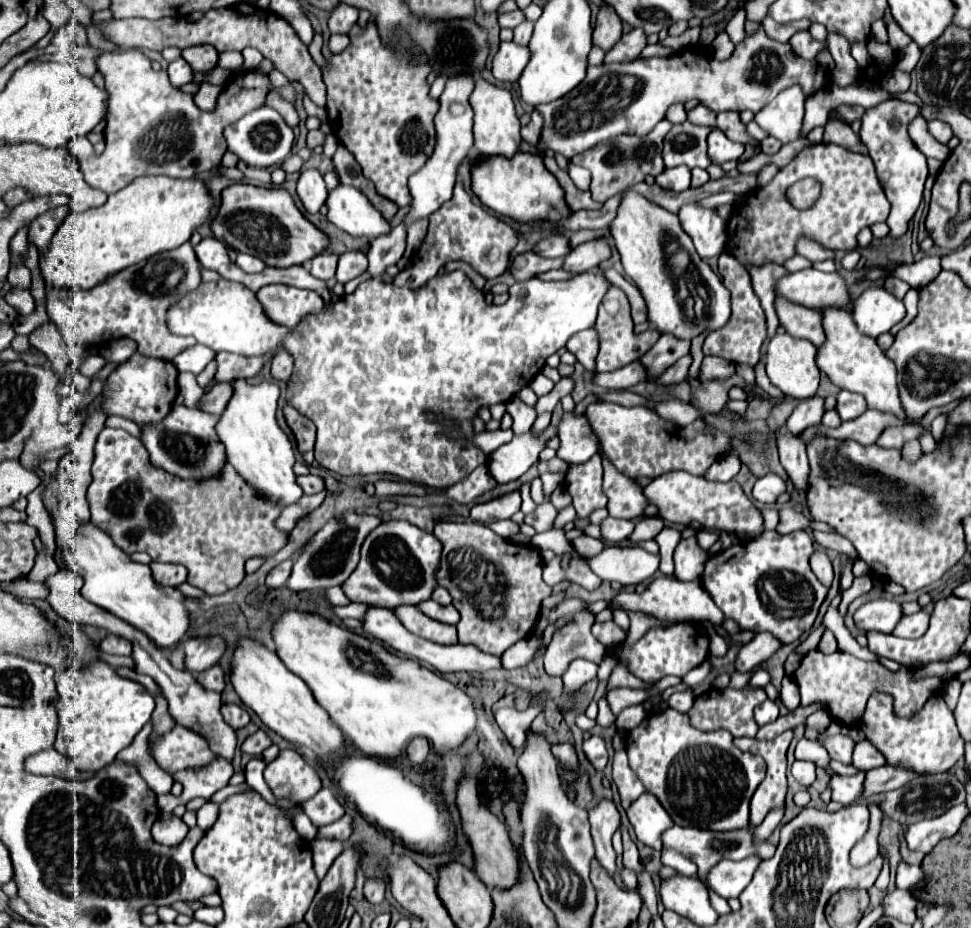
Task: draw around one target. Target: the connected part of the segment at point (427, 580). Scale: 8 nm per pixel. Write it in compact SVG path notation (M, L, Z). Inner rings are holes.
M397 520L381 522L363 542L361 560L355 572L343 582L343 592L351 602L363 602L379 608L397 608L403 604L419 604L431 598L437 586L437 570L441 560L441 542L421 528Z

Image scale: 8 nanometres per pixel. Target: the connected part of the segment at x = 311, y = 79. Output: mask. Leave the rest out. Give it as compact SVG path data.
M239 2L227 8L207 10L199 22L187 22L183 18L159 18L159 20L145 20L145 18L123 18L123 20L103 20L97 24L103 40L119 46L121 50L163 50L167 46L187 48L193 44L211 44L217 52L225 50L243 50L247 46L257 48L267 60L275 64L289 80L301 82L305 86L307 96L321 108L325 108L327 86L323 82L323 74L319 66L313 62L307 46L299 40L297 32L279 18L273 10L261 10L255 4Z

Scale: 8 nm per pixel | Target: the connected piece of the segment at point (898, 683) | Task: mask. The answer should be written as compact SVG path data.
M809 650L801 666L793 674L799 690L801 690L801 706L811 706L811 704L825 704L825 710L831 714L835 722L841 726L857 726L863 720L865 714L865 704L873 692L885 692L893 696L893 708L897 716L913 718L931 696L943 694L945 682L953 680L955 674L947 672L941 678L921 678L913 680L911 668L901 666L901 670L891 672L879 662L865 662L859 660L851 654L845 652L833 652L833 654L823 654L821 650Z

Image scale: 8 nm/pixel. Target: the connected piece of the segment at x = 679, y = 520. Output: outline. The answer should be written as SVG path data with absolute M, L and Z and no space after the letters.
M667 472L665 476L659 476L649 486L645 486L645 496L659 508L661 516L673 524L687 526L693 520L707 530L731 532L735 536L741 536L743 540L755 540L765 530L761 512L743 494L741 486L735 480L707 482L705 478L693 476L689 472Z

